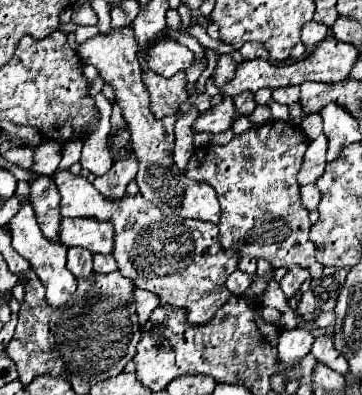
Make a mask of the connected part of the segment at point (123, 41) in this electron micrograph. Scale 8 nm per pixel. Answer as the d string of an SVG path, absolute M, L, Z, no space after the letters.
M111 27L107 33L97 33L79 45L79 57L85 63L97 67L99 75L113 87L115 101L123 109L123 117L131 129L133 153L139 159L139 173L135 177L141 195L155 203L167 215L203 219L211 223L219 223L219 201L215 197L215 189L209 183L201 183L189 179L181 169L175 167L173 147L175 147L174 125L176 116L155 119L149 111L149 93L141 81L141 65L137 61L137 41L133 37L131 27Z

